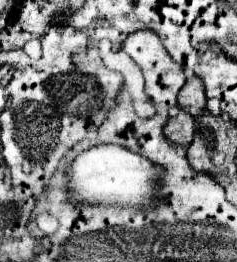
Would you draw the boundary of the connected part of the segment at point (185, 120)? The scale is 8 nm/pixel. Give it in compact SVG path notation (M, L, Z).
M180 110L176 118L170 118L164 128L164 136L168 138L168 142L176 146L190 146L194 140L194 132L196 132L196 120L184 110Z

